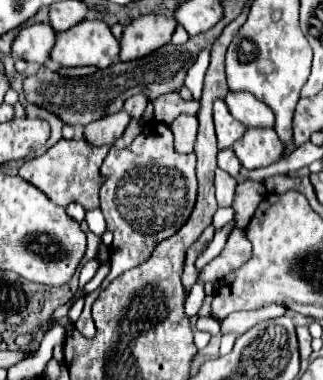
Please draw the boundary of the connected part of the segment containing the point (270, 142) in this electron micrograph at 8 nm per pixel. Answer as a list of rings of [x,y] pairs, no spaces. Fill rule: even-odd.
[[[248,128],[246,134],[234,144],[234,152],[246,170],[278,162],[284,156],[284,148],[286,146],[276,136],[274,128]]]

